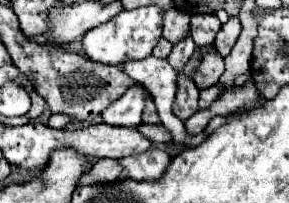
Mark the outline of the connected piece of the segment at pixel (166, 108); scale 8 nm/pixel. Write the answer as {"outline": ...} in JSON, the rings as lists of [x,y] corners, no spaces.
{"outline":[[[147,56],[143,60],[129,60],[123,64],[123,70],[149,90],[149,94],[155,100],[157,114],[163,126],[173,136],[173,142],[199,146],[205,140],[201,138],[201,134],[187,134],[185,124],[171,110],[175,100],[175,88],[177,88],[177,72],[167,60],[155,56]]]}

